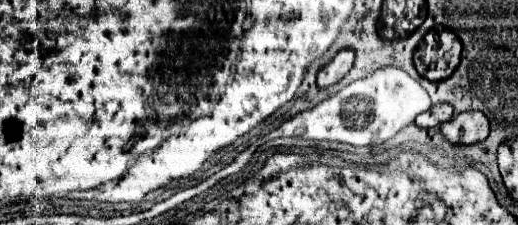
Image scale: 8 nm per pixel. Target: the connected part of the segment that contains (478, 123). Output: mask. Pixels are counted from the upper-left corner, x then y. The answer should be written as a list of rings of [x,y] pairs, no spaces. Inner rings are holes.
[[[479,110],[461,112],[439,128],[451,144],[475,144],[489,136],[489,120]]]

